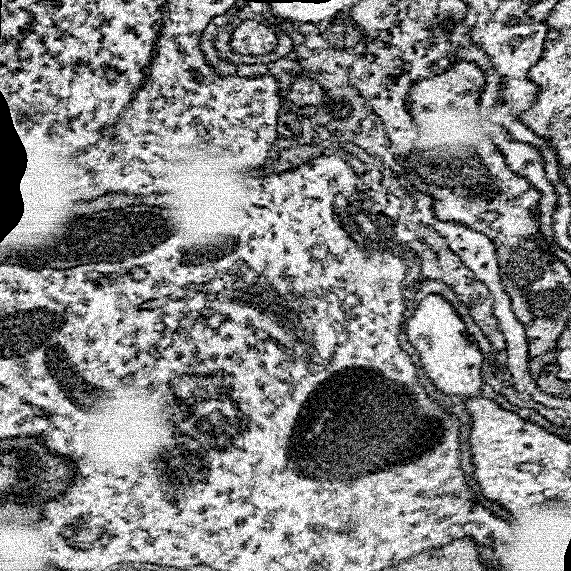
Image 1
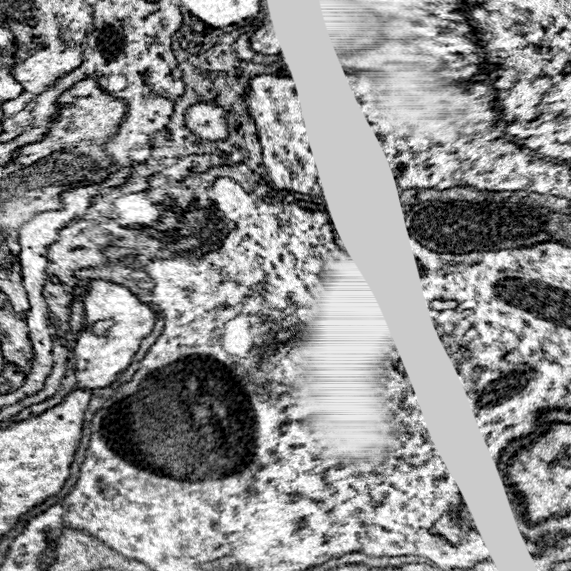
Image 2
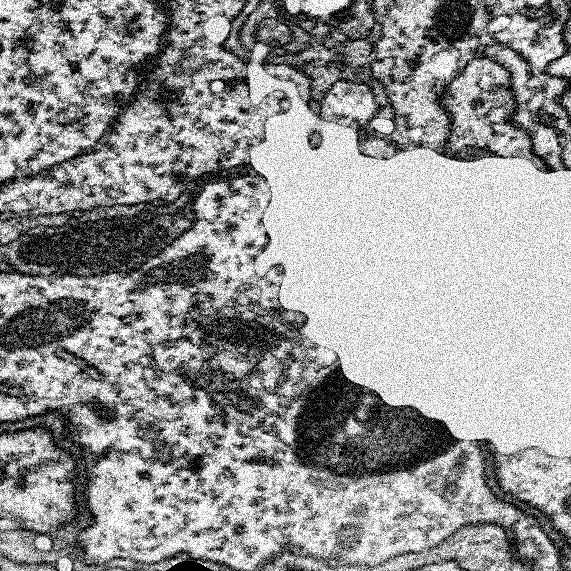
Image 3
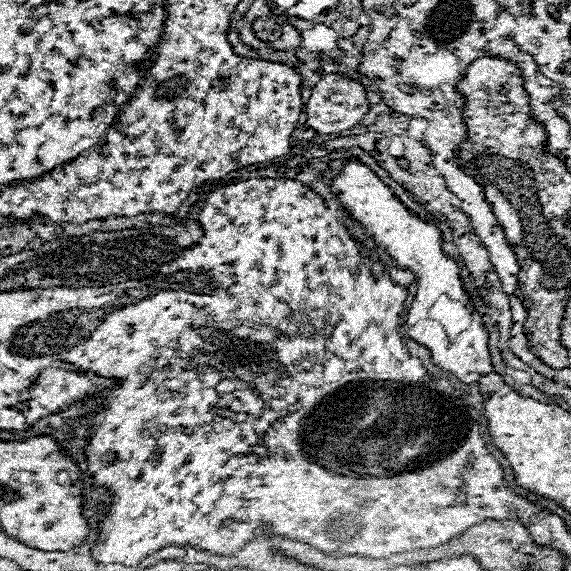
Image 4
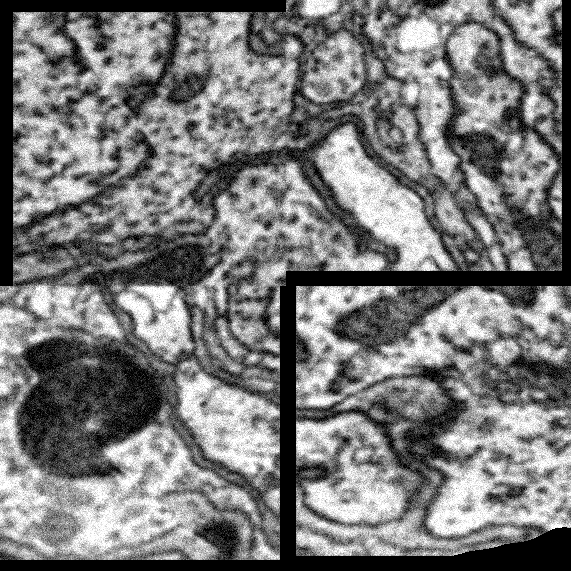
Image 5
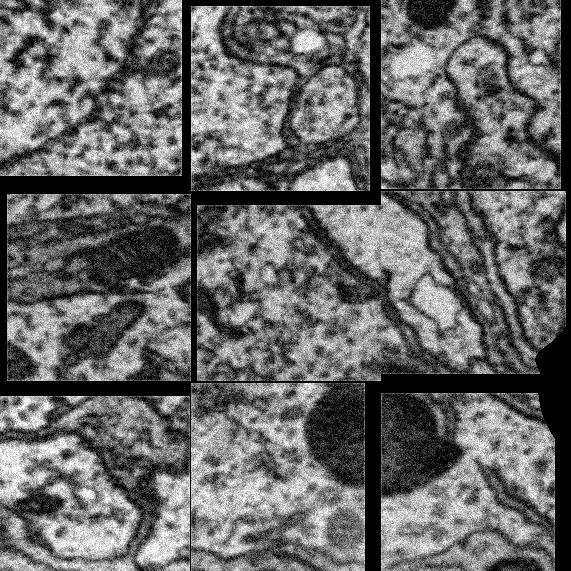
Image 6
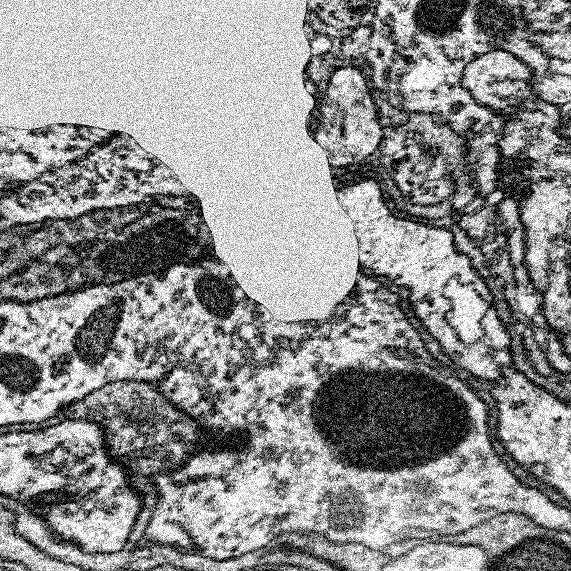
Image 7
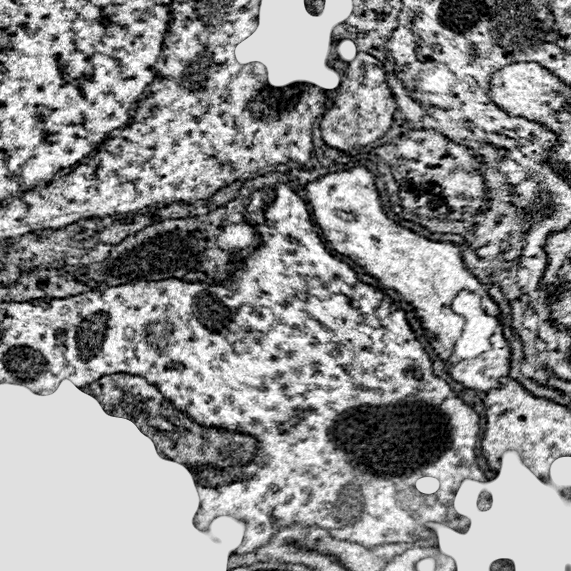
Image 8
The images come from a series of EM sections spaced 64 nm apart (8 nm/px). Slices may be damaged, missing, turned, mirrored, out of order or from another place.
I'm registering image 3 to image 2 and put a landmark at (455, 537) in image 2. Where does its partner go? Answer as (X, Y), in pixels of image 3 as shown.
(81, 534)

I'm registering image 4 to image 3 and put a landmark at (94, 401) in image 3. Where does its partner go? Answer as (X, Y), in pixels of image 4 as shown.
(94, 409)

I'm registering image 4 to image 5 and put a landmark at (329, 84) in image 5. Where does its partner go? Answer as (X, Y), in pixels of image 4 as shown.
(333, 117)

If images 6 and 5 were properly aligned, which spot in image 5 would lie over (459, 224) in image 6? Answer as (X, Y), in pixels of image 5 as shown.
(458, 201)

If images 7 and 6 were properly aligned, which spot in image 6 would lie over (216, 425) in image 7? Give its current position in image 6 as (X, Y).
(213, 430)

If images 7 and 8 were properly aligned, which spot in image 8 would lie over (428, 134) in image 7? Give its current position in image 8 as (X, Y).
(441, 136)

